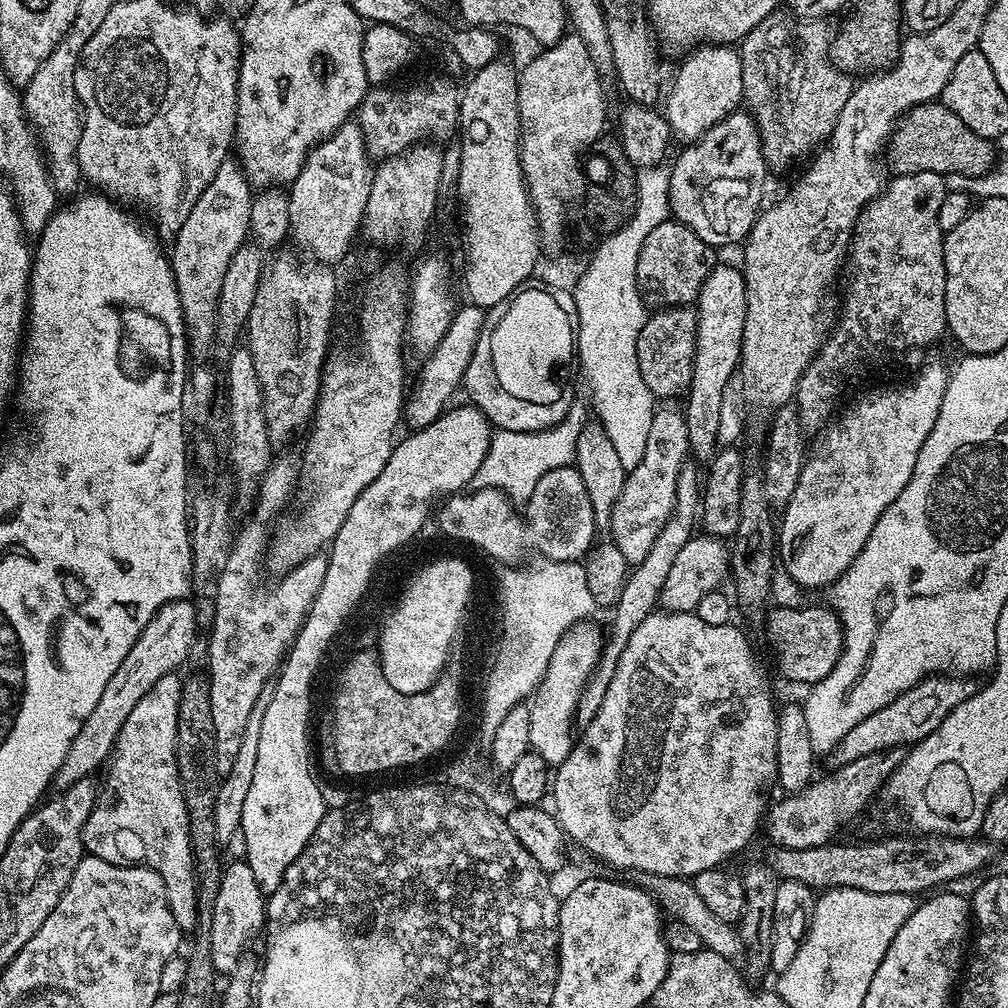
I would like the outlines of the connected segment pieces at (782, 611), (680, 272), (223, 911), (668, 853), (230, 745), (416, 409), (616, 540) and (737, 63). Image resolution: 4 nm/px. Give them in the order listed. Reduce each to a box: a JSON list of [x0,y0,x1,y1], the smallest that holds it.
[[764,606,844,686],[636,218,714,310],[210,859,266,974],[550,610,777,878],[206,455,327,774],[402,303,485,430],[610,406,690,565],[664,44,743,142]]

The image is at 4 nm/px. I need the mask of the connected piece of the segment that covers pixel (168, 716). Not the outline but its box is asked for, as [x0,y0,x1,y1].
[84,672,198,933]

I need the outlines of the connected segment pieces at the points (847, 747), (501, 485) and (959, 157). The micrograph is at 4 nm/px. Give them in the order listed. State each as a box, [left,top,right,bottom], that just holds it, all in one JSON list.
[[830,674,977,765],[475,414,582,502],[886,102,998,178]]

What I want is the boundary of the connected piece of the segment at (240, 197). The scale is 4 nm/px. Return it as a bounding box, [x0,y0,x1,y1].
[171,158,254,349]

